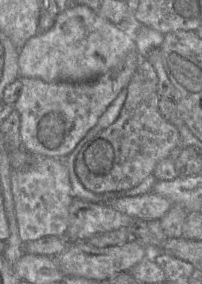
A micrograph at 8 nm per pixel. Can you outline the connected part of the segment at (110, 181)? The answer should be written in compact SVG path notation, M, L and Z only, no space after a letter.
M140 59L126 87L127 97L118 118L88 141L76 157L75 172L85 189L95 194L132 189L180 145L178 130L159 112L157 85L155 69L147 59Z

